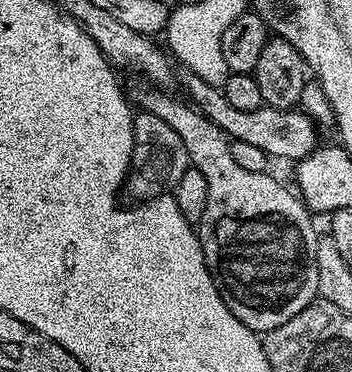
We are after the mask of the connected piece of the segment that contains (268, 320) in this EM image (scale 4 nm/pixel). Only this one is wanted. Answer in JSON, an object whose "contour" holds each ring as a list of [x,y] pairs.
{"contour":[[[151,92],[155,93],[143,93],[140,95],[138,108],[144,113],[157,115],[157,119],[165,119],[165,123],[169,123],[169,127],[173,127],[173,131],[177,131],[177,135],[181,135],[181,139],[191,156],[191,168],[201,171],[201,175],[205,175],[205,183],[209,183],[209,187],[211,188],[211,194],[205,203],[205,215],[201,215],[201,219],[197,223],[197,232],[199,234],[199,242],[201,243],[201,251],[205,255],[205,263],[209,267],[213,283],[217,287],[221,299],[229,307],[229,311],[233,311],[233,315],[237,315],[237,319],[241,319],[241,323],[245,323],[245,327],[254,329],[260,335],[266,335],[269,330],[281,327],[281,323],[293,319],[293,315],[297,315],[297,311],[301,311],[307,305],[310,305],[312,301],[316,300],[319,291],[317,287],[317,247],[319,246],[320,234],[318,232],[315,233],[315,225],[311,222],[313,220],[312,214],[290,188],[287,190],[277,178],[270,177],[270,172],[264,171],[258,173],[257,171],[245,171],[244,168],[239,167],[231,157],[231,141],[227,134],[215,126],[209,118],[203,116],[197,108],[187,104],[184,100],[181,102],[175,97],[166,97],[163,94],[166,92]]]}

